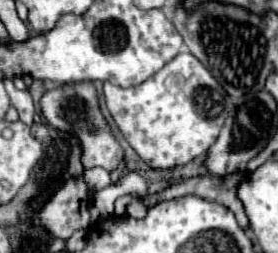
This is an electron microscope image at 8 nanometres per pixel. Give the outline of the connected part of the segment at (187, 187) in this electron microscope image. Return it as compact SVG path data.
M236 171L228 177L224 177L222 181L218 179L212 179L208 175L202 175L202 177L192 177L192 179L186 179L182 183L174 183L170 185L168 189L160 191L160 193L154 193L150 195L150 199L146 199L146 207L152 207L160 201L166 201L166 199L174 199L174 197L182 197L182 195L196 195L200 199L206 199L206 201L214 201L214 203L220 203L224 207L228 207L234 215L236 215L236 221L238 225L246 231L248 229L248 219L244 215L244 207L242 203L238 201L236 197L236 187L246 179L246 175L242 171Z

